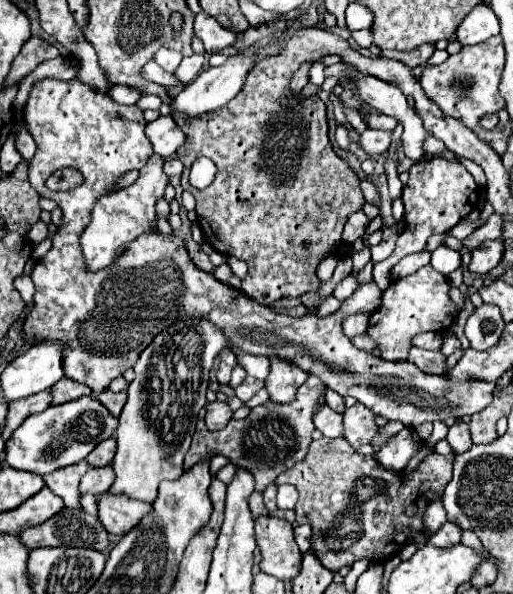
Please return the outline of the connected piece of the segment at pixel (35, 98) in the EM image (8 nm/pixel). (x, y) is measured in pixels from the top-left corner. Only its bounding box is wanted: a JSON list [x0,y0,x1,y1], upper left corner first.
[23,79,495,427]

